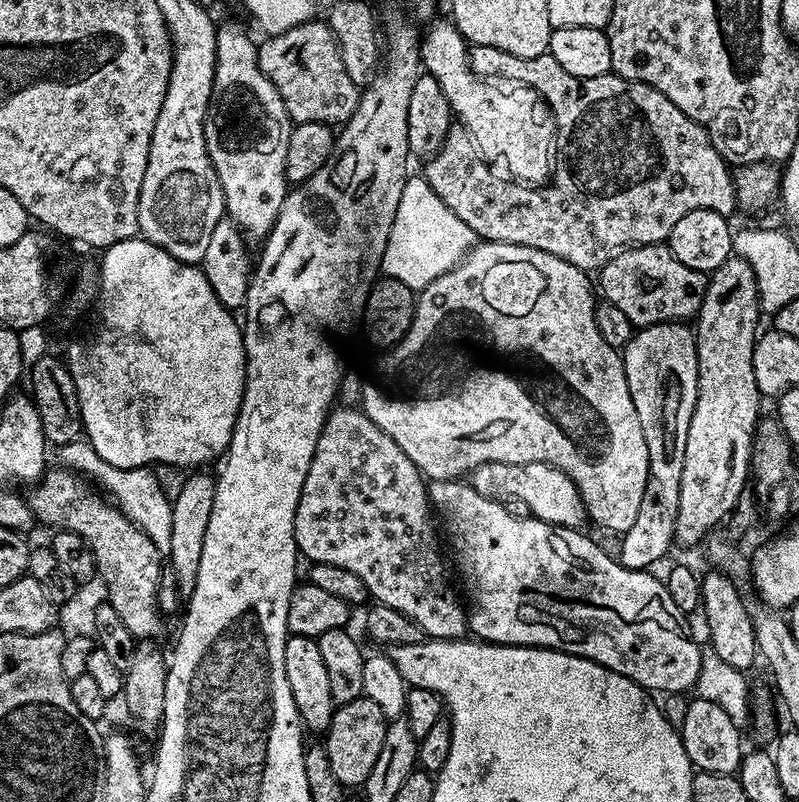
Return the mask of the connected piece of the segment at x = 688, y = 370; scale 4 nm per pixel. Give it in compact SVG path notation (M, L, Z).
M687 323L652 324L641 328L622 349L624 373L642 422L646 438L648 477L638 518L622 533L618 559L627 568L651 569L671 548L676 538L678 494L682 490L682 466L686 462L686 434L694 414L698 394L698 354L696 334Z

